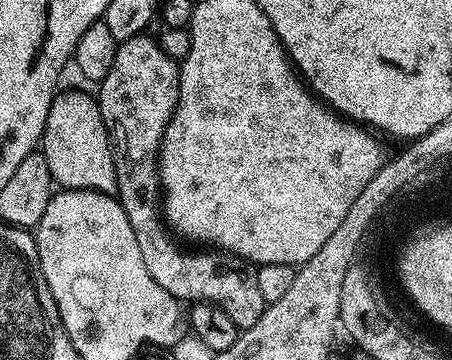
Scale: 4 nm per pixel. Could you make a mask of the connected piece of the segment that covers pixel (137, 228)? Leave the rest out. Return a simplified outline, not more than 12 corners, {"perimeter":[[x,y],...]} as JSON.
{"perimeter":[[157,37],[117,43],[97,83],[118,203],[148,276],[239,331],[268,305],[255,267],[185,254],[160,217],[158,150],[180,66]]}

